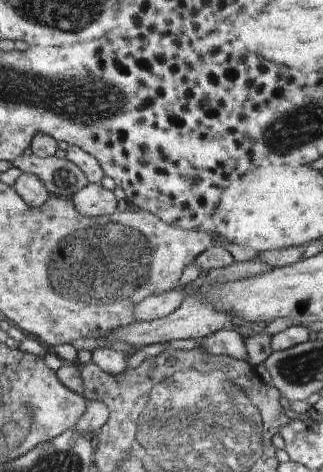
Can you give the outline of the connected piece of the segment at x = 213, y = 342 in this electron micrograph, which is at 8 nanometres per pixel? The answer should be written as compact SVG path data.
M219 329L203 338L200 352L226 356L245 361L246 350L243 338L232 330Z

